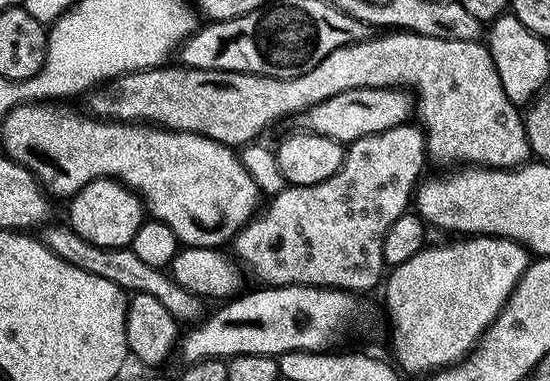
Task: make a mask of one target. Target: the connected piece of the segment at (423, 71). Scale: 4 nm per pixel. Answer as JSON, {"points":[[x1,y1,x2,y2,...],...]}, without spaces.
{"points":[[388,30,380,35,384,36,372,34,356,44,342,46,334,50,334,54,326,54,314,70,306,70,306,74,294,78,183,66,161,66,127,73,99,85,87,97,87,111,101,120,154,124,158,128,172,128,175,132,197,132,220,144,245,146,253,143,259,137,256,135,275,120,292,116,295,112,303,114,342,90,402,88,414,93,414,112,417,117,420,115,418,124,424,129,424,147,429,161,452,164,448,166,518,168,529,159,530,149,521,109,506,96,491,54,481,41,452,41,399,30]]}

